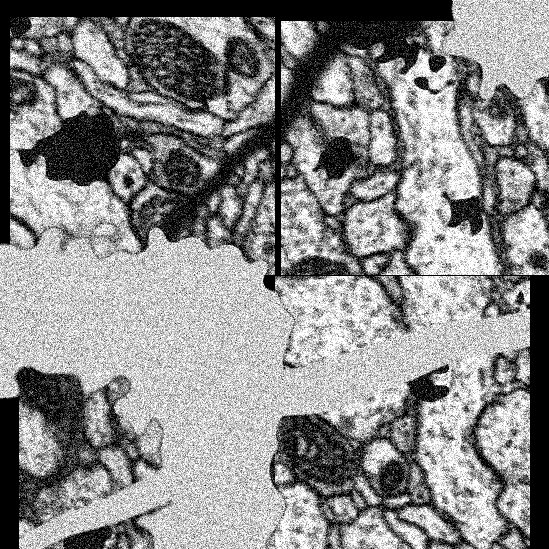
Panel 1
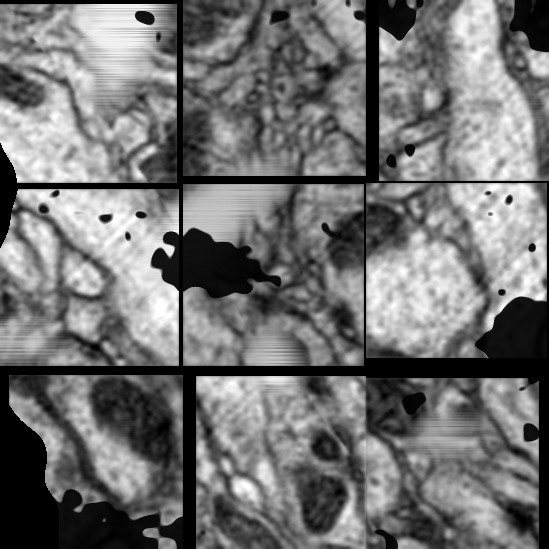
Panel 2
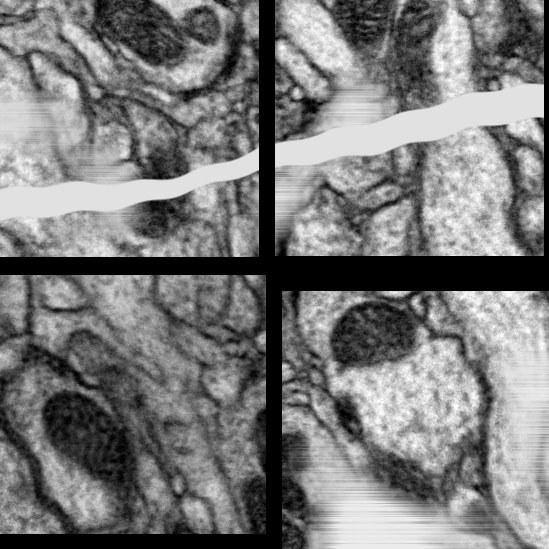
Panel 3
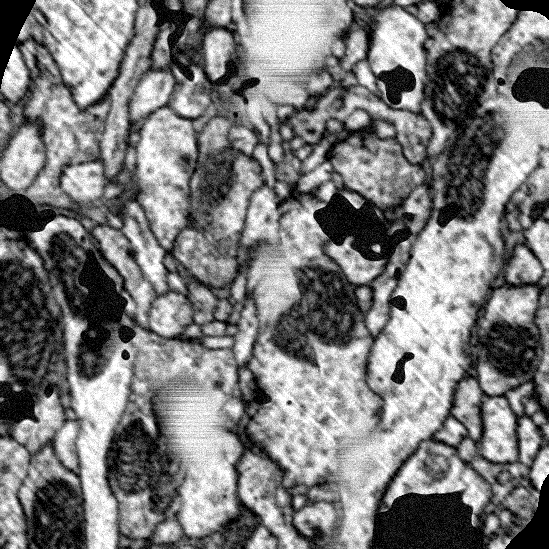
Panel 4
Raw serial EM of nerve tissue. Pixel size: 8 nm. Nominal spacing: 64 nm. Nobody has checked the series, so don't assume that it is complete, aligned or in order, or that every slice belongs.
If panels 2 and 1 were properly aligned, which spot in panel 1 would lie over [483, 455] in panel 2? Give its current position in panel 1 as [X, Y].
[411, 515]

